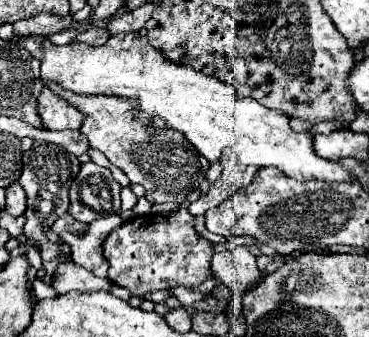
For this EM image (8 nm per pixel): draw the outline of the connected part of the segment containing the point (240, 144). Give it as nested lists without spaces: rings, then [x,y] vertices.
[[[128,32],[128,34],[116,34],[110,36],[106,44],[102,46],[88,46],[88,44],[66,44],[66,46],[54,46],[48,38],[42,36],[30,36],[20,42],[18,46],[26,46],[26,50],[42,62],[42,78],[44,80],[54,80],[64,90],[72,90],[76,94],[104,94],[104,96],[122,96],[122,98],[136,98],[140,100],[140,112],[138,120],[148,124],[152,122],[152,116],[162,116],[170,128],[182,132],[190,144],[210,162],[216,162],[222,158],[224,150],[236,150],[240,156],[246,156],[248,164],[264,168],[264,166],[274,166],[286,176],[304,182],[304,180],[352,180],[352,176],[340,168],[338,164],[332,164],[324,158],[320,158],[314,152],[314,136],[312,134],[296,134],[290,128],[290,118],[286,114],[280,114],[278,110],[264,108],[260,102],[256,102],[250,96],[238,96],[232,86],[226,82],[220,82],[216,78],[208,78],[206,74],[200,74],[192,70],[190,66],[180,66],[176,62],[168,62],[160,50],[156,50],[146,36],[140,36],[138,32]]]

